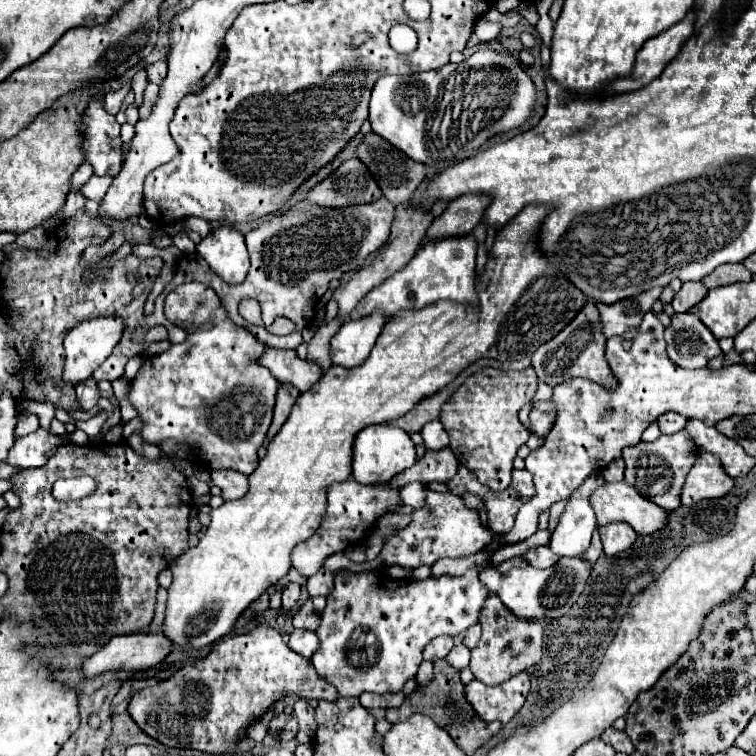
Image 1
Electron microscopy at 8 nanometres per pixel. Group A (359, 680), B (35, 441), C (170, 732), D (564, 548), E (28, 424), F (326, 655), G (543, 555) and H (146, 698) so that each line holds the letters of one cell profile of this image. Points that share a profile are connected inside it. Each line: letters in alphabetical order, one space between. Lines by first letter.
A F
B
C H
D
E
G

